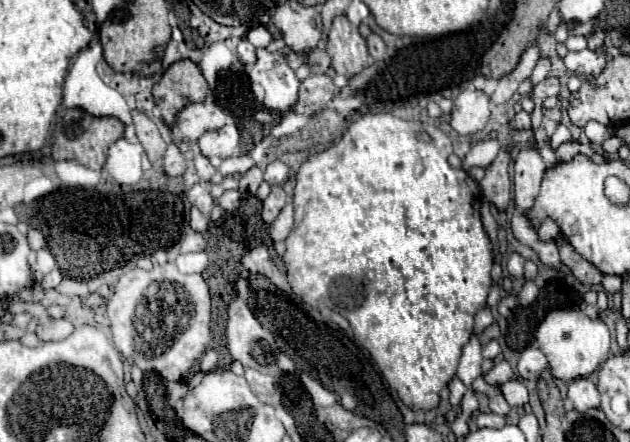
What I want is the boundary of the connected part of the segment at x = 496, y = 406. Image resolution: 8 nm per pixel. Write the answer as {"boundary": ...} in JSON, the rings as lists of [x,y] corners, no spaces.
{"boundary":[[[498,393],[494,397],[490,397],[490,409],[492,413],[498,413],[498,415],[506,415],[510,411],[510,405],[506,403],[506,399]]]}

